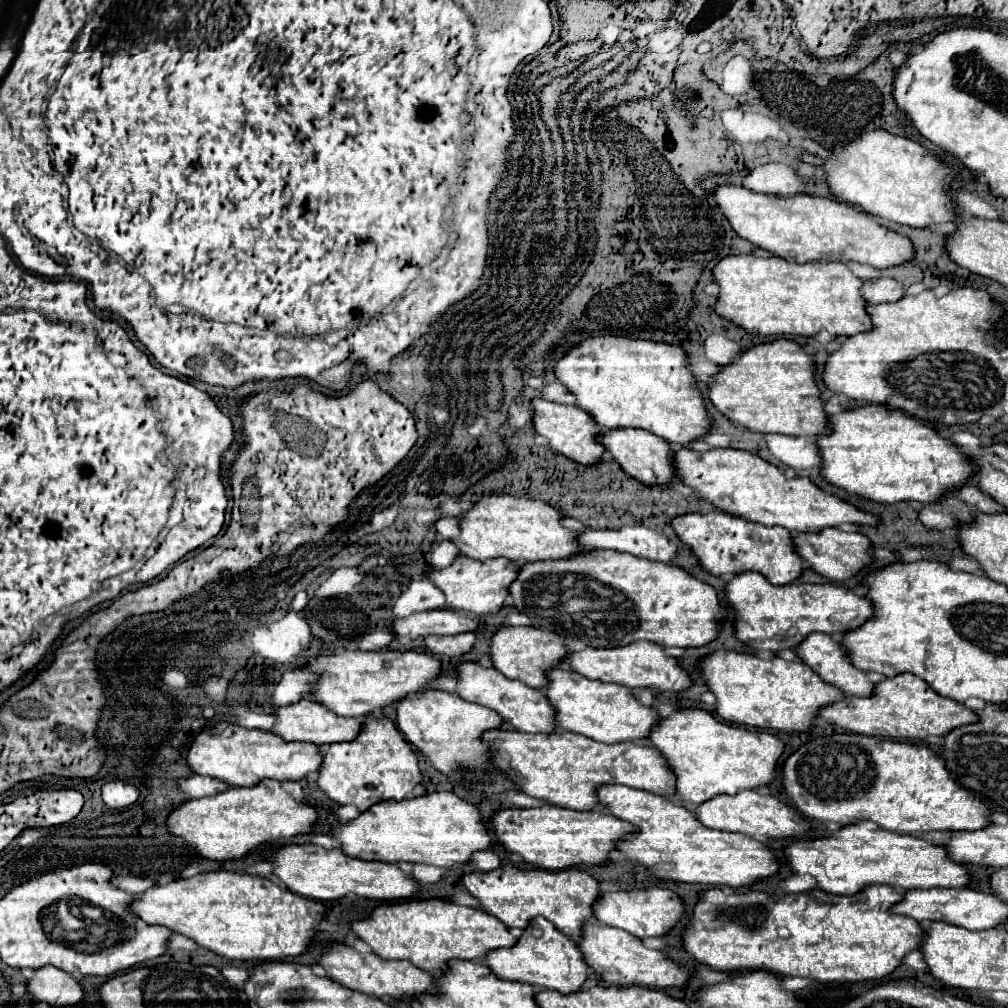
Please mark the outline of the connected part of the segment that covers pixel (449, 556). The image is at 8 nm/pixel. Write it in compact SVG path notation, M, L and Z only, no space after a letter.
M442 541L432 551L432 565L434 567L448 567L456 557L460 557L460 551L454 547L452 541Z

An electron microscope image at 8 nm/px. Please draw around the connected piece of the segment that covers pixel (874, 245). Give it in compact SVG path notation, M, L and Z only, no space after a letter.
M718 185L712 195L738 237L786 261L858 261L884 269L912 257L912 243L906 237L882 227L872 215L836 199L812 195L776 197L754 193L740 185Z

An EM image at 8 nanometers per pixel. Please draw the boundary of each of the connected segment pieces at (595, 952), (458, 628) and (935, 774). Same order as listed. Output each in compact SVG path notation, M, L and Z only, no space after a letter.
M588 921L582 929L582 937L578 941L578 949L594 973L604 979L608 985L616 987L652 987L652 989L662 989L662 987L678 987L688 979L688 971L682 969L680 965L672 963L666 955L660 951L648 949L642 945L642 941L622 929L616 927L606 927L600 923Z
M424 611L424 613L412 613L408 617L394 617L390 619L392 631L396 637L428 637L428 635L456 635L462 631L476 631L478 619L470 619L456 611Z
M834 733L816 737L798 747L782 765L782 789L792 803L806 817L818 821L832 821L838 825L858 819L870 819L886 831L914 833L914 831L974 831L988 825L990 809L976 799L968 789L952 781L940 757L928 747L918 747L894 739L878 739L854 733Z

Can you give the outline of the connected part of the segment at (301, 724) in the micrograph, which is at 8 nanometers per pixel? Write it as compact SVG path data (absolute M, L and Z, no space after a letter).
M306 699L278 707L274 711L274 719L276 719L276 725L270 729L270 733L282 737L284 741L310 741L310 743L352 741L352 737L356 737L356 733L360 733L360 725L362 725L360 719L338 717L338 715L330 713L328 709L324 709L322 705L306 701Z

